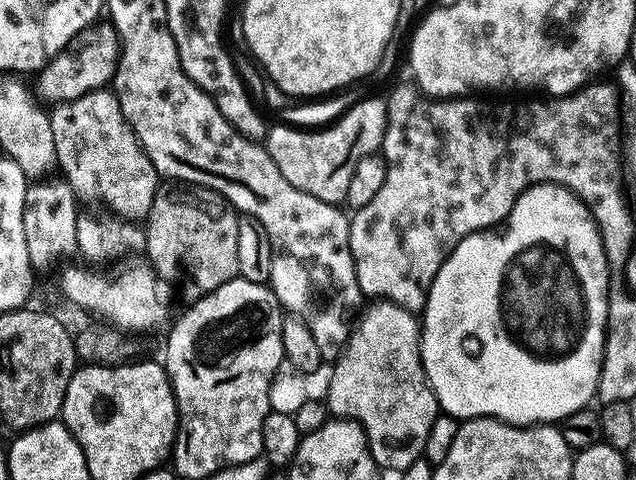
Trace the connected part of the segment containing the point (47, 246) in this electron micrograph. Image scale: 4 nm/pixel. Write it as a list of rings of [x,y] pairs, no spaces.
[[[52,180],[29,184],[24,200],[22,231],[26,231],[26,251],[37,274],[48,273],[51,269],[58,268],[63,261],[77,256],[78,208],[76,209],[76,204],[78,204],[78,198],[76,192],[69,187],[67,180]]]

